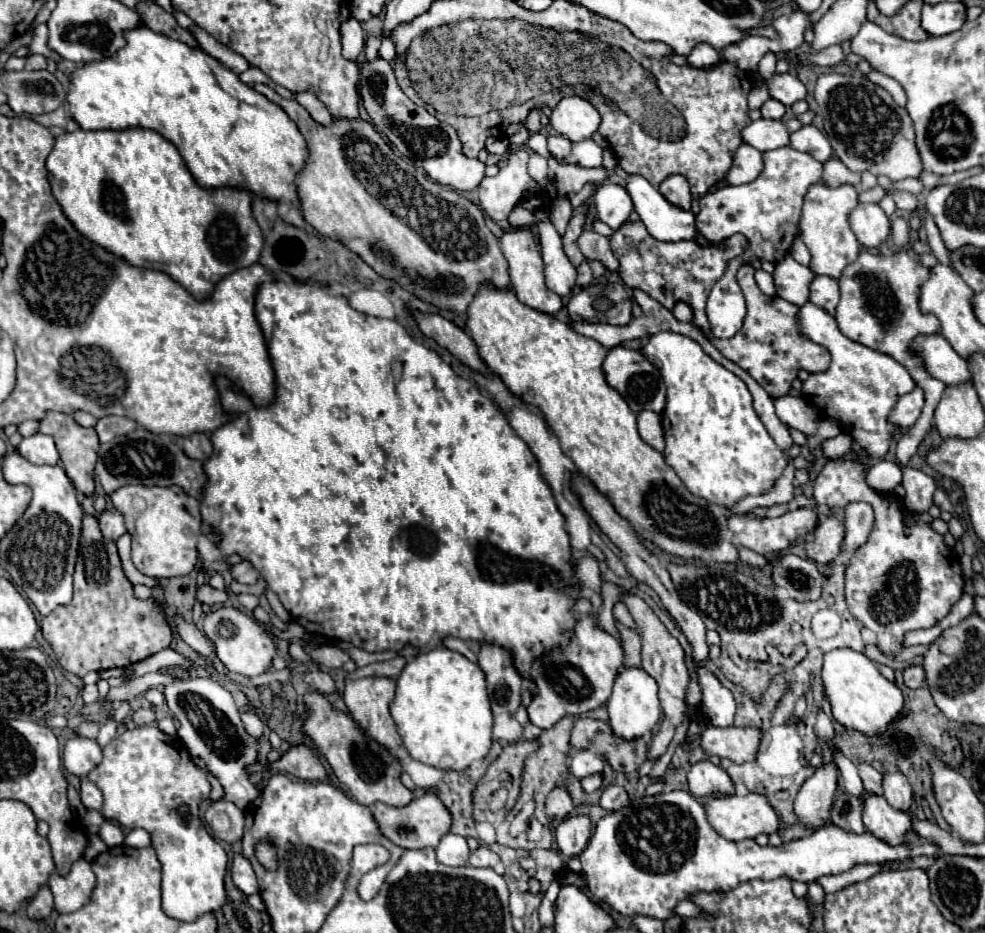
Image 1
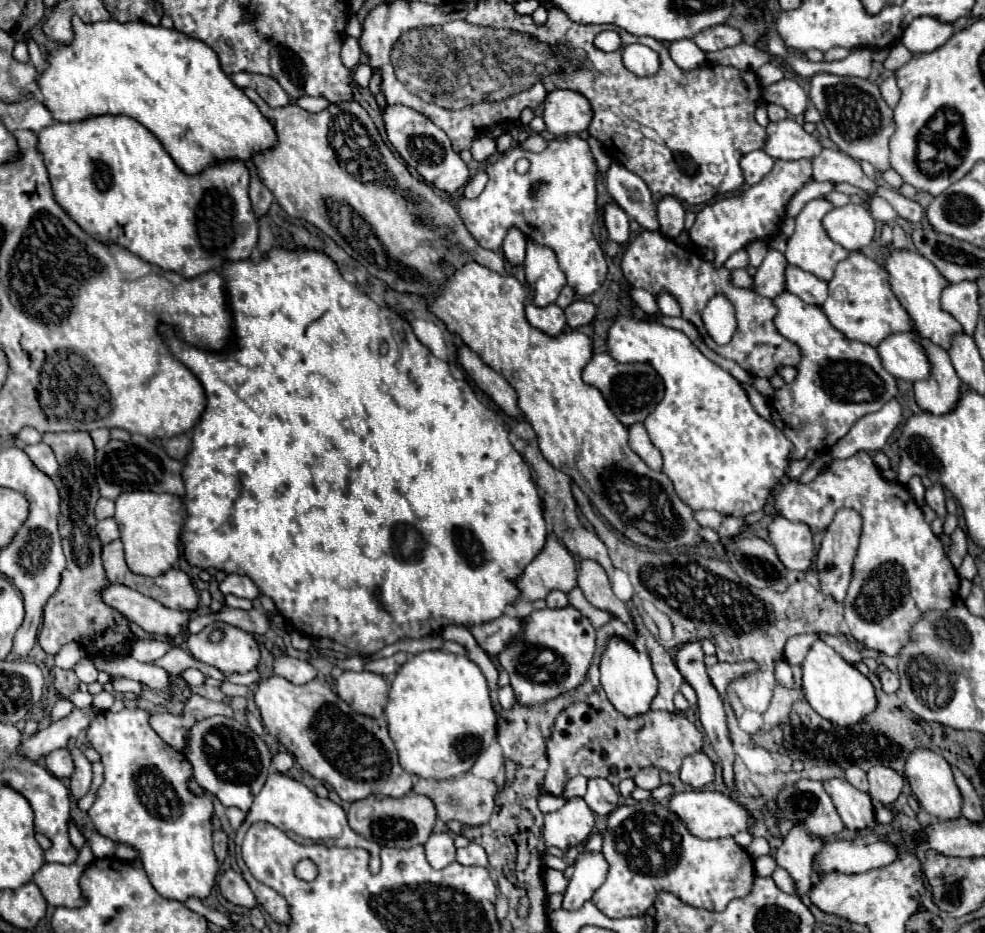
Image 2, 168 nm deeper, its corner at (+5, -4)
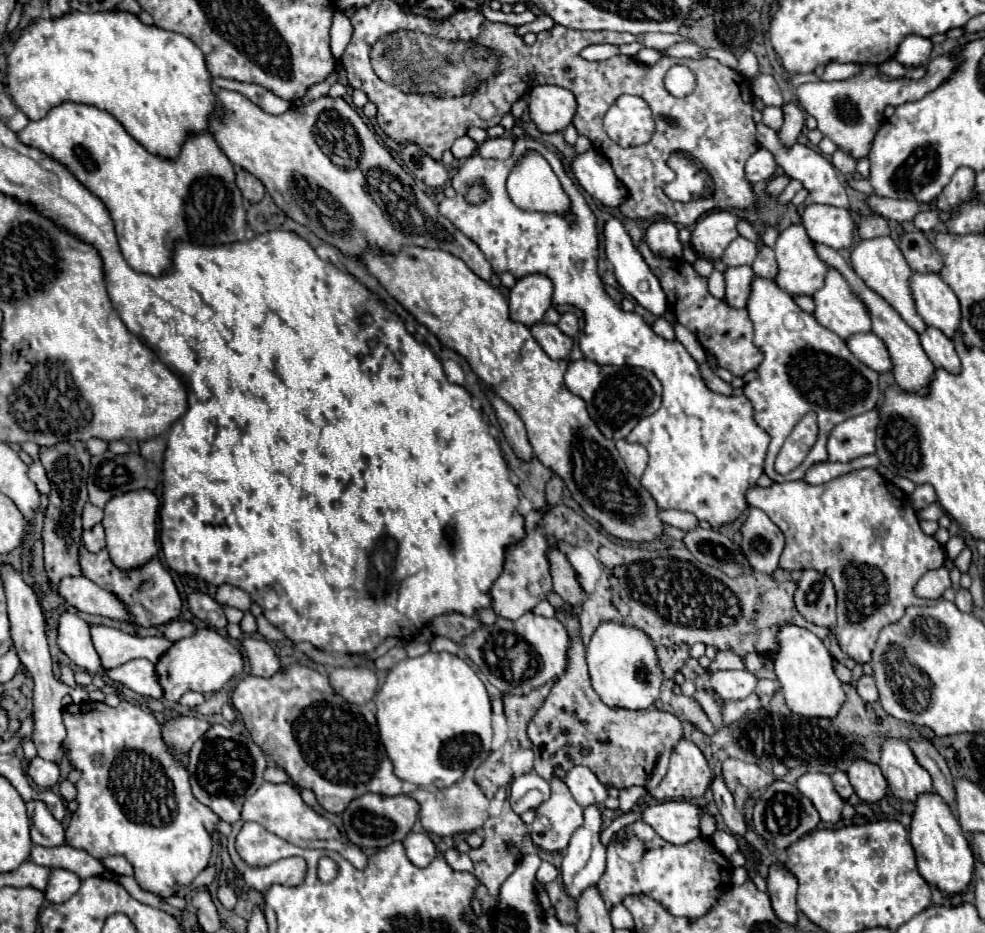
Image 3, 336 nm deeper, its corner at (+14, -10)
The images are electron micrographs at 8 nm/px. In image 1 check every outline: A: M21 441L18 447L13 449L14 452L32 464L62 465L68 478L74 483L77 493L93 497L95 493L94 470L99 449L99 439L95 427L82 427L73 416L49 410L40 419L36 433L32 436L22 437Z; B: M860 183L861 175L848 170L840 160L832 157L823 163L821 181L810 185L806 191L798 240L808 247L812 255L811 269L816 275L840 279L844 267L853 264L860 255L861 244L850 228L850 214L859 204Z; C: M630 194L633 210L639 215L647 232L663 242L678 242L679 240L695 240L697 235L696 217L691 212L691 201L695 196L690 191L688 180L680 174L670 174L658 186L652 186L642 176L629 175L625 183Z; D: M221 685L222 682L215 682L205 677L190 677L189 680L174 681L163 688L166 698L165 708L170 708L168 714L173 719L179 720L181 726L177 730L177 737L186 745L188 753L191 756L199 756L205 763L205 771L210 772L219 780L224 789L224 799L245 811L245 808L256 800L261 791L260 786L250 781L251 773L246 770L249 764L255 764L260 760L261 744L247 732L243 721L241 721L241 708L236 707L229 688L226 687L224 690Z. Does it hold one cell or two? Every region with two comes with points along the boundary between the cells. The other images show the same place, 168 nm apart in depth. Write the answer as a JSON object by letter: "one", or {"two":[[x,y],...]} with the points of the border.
{"A":{"two":[[36,431],[47,434],[53,440],[60,463]]},"B":{"two":[[821,181],[830,185],[847,182],[857,187]]},"C":{"two":[[657,186],[657,189],[667,199],[680,207],[690,210]]},"D":"one"}

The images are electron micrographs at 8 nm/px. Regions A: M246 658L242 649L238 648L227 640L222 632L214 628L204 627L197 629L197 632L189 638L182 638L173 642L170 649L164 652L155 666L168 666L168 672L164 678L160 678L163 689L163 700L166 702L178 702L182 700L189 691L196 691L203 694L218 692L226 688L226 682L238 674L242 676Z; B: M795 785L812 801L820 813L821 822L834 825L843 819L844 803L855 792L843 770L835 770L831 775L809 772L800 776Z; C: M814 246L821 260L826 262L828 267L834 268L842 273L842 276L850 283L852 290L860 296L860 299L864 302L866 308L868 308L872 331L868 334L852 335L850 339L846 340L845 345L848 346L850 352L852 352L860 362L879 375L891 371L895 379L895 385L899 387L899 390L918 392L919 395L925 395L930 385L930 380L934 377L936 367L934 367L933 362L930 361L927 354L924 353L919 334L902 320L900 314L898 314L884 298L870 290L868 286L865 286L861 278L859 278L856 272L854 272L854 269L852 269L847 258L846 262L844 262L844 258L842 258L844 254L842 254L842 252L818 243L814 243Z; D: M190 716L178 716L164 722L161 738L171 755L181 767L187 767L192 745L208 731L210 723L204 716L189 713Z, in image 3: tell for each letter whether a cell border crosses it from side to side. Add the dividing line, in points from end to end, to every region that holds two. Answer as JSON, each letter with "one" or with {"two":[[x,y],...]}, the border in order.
{"A":"one","B":{"two":[[830,775],[829,778],[835,791],[844,801]]},"C":{"two":[[870,331],[887,348],[888,356],[892,363],[892,370]]},"D":"one"}

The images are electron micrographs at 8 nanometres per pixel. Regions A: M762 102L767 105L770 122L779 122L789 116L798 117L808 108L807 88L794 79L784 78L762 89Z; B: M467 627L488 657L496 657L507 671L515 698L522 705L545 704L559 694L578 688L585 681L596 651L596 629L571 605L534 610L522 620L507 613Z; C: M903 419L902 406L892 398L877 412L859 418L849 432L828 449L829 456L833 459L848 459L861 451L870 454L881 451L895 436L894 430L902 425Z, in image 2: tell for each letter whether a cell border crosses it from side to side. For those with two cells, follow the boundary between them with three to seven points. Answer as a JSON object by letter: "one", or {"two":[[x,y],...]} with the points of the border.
{"A":{"two":[[766,103],[771,102],[780,105],[789,115]]},"B":{"two":[[522,620],[518,625],[518,630],[502,646],[496,656]]},"C":"one"}

